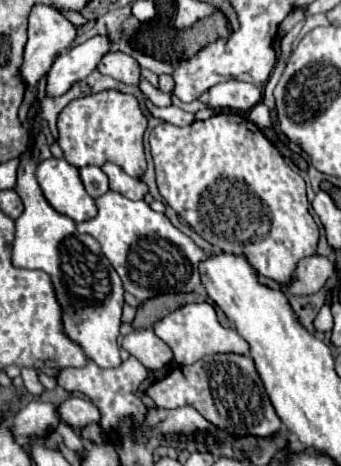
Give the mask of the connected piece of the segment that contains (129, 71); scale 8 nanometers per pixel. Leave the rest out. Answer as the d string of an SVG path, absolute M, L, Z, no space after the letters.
M123 52L105 54L99 62L99 72L107 74L123 84L131 84L131 86L139 86L139 78L141 78L137 60Z

